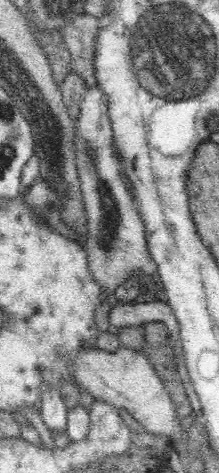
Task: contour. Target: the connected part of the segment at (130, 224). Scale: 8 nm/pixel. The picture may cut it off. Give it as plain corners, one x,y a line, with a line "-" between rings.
99,85
89,87
85,92
79,116
75,119
75,165
87,213
87,236
83,244
89,271
100,286
112,293
131,276
152,276
158,272
158,266
148,253
144,220
120,173
121,157
116,155
113,145
107,101

